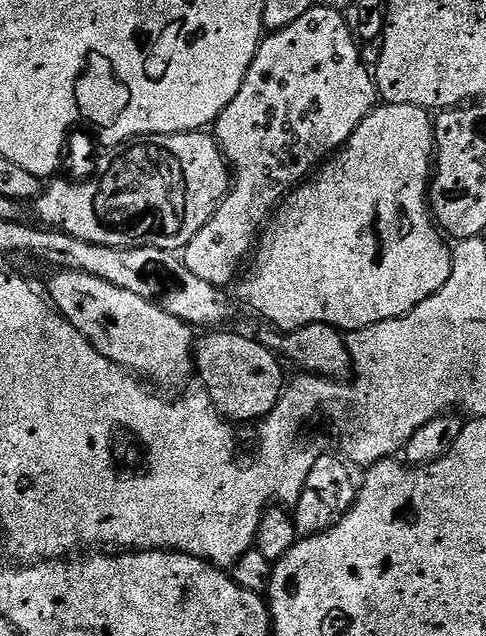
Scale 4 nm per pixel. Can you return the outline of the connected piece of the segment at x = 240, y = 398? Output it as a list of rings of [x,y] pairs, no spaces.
[[[214,329],[201,334],[194,344],[194,366],[201,377],[203,388],[213,401],[218,414],[227,422],[239,425],[250,421],[259,422],[270,415],[279,403],[279,398],[286,387],[286,376],[279,356],[267,345],[261,344],[253,336],[230,332],[230,329]]]

